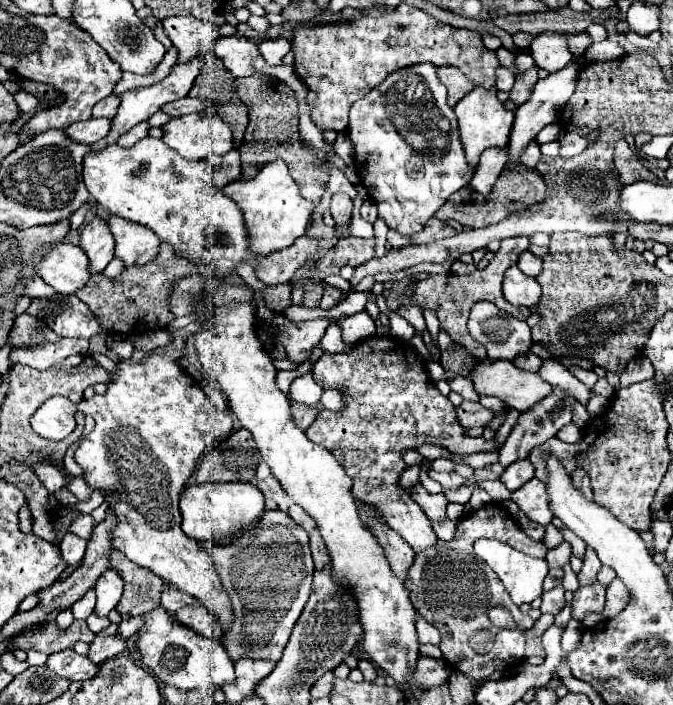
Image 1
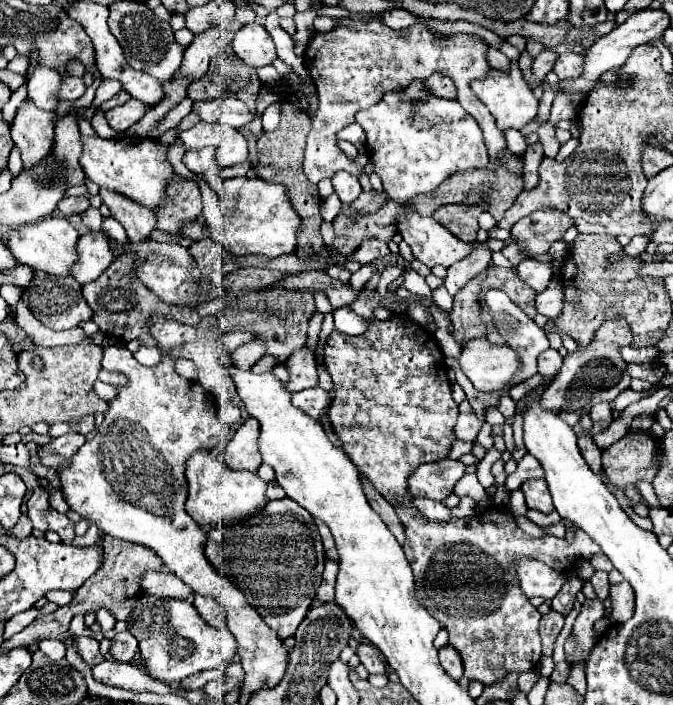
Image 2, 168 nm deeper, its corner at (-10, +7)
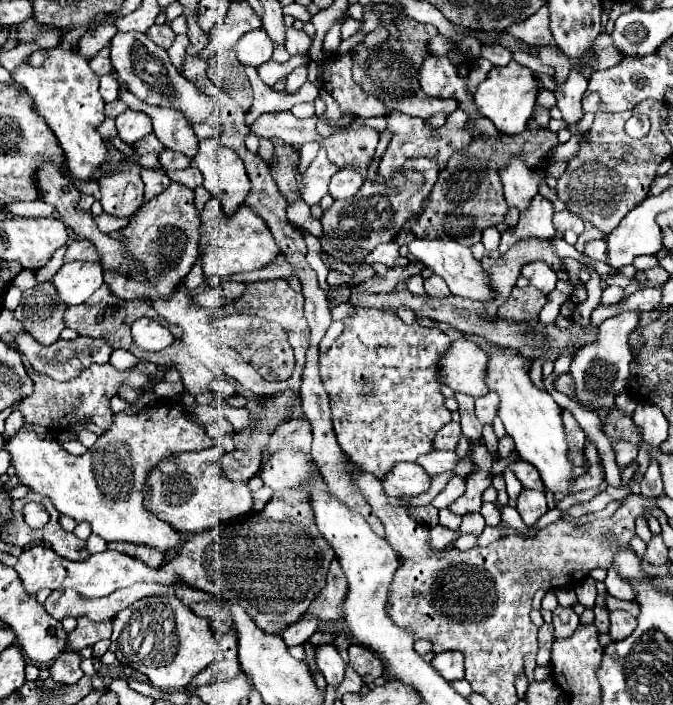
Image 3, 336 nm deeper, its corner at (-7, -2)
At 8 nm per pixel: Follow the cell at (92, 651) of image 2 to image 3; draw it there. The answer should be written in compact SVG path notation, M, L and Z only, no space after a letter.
M78 651L60 653L52 663L52 679L56 679L58 683L78 683L78 679L84 677L80 661L82 657Z

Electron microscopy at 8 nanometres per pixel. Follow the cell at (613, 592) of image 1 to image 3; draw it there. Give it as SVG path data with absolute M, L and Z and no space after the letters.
M624 609L610 611L610 637L612 637L612 641L626 639L634 629L636 629L636 619L628 611L624 611Z

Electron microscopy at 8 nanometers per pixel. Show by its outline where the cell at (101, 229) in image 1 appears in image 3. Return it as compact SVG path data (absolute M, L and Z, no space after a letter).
M70 261L60 267L52 283L66 305L80 305L104 283L102 267L92 261Z

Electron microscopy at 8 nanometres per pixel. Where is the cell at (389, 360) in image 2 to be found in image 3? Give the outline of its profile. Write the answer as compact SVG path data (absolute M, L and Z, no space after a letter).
M356 307L356 315L344 319L342 335L328 351L320 353L320 375L330 395L338 443L358 469L384 479L398 461L416 461L420 455L434 451L436 433L450 421L438 383L438 361L450 343L450 337L440 329L428 329L418 323L406 325L394 311Z

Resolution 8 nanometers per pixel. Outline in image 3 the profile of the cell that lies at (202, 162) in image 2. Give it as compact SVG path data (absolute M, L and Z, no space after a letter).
M166 149L166 151L160 155L160 163L162 163L162 167L168 169L168 171L192 167L192 159L190 159L190 157L186 157L184 153L178 153L178 151L170 151L170 149Z

